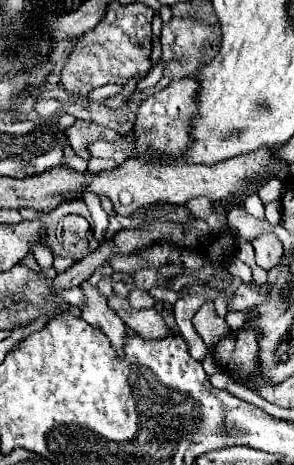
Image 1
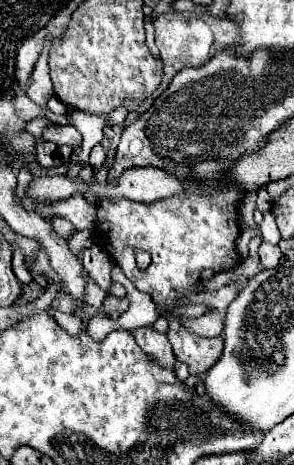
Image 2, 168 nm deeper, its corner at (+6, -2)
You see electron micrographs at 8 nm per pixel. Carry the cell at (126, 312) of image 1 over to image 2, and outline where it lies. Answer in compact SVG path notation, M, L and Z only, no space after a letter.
M137 328L133 330L133 336L139 344L139 348L159 366L173 370L175 366L175 356L171 350L171 342L167 340L165 334L155 332L153 328Z

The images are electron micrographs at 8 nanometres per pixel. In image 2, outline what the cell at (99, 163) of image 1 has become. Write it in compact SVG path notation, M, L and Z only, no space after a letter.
M98 144L94 146L90 152L89 165L95 169L100 168L106 162L106 152L103 147Z

